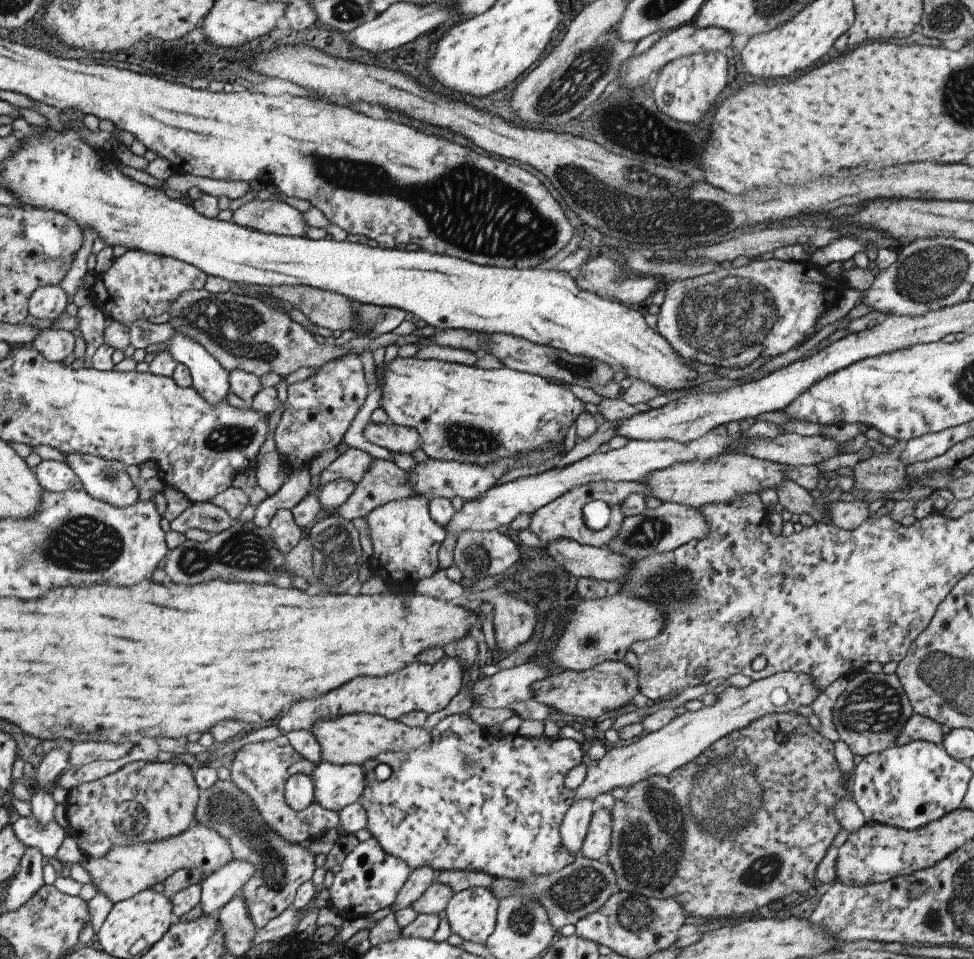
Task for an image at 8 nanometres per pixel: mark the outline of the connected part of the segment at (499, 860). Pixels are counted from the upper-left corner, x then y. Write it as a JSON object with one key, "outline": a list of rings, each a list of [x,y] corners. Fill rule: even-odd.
{"outline":[[[466,713],[450,715],[444,718],[432,728],[430,734],[431,741],[427,747],[410,752],[388,751],[361,764],[365,785],[360,795],[359,803],[367,812],[366,828],[368,828],[371,835],[376,838],[378,844],[388,854],[406,861],[406,864],[412,870],[420,867],[428,867],[441,872],[456,870],[478,871],[489,874],[493,876],[494,879],[510,879],[511,881],[518,881],[519,879],[528,877],[537,879],[543,875],[558,872],[580,857],[580,852],[578,852],[578,854],[570,852],[562,844],[559,828],[566,811],[575,801],[575,790],[569,789],[565,785],[565,778],[569,770],[572,770],[572,768],[582,763],[581,743],[562,737],[550,738],[542,736],[538,738],[526,738],[518,734],[505,735],[503,738],[497,738],[493,736],[487,728],[475,723]],[[468,755],[472,758],[474,756],[475,764],[473,768],[466,768],[466,766],[462,764],[462,758]],[[380,763],[386,763],[391,768],[390,777],[386,780],[378,780],[374,773],[376,766]]]}

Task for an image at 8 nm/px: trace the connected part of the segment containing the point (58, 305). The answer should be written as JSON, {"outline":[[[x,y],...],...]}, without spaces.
{"outline":[[[60,285],[41,286],[30,295],[29,314],[39,319],[57,319],[65,313],[68,303]]]}

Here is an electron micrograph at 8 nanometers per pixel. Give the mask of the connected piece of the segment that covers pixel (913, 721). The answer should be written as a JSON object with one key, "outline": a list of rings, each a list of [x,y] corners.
{"outline":[[[913,713],[895,738],[894,745],[905,745],[917,740],[942,745],[943,738],[944,734],[940,723],[921,714]]]}

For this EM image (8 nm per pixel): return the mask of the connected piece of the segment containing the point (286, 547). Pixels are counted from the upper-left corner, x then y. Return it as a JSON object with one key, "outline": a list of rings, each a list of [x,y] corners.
{"outline":[[[288,509],[275,511],[269,522],[269,527],[275,545],[285,555],[301,541],[305,533],[305,530],[296,524],[292,511]]]}

